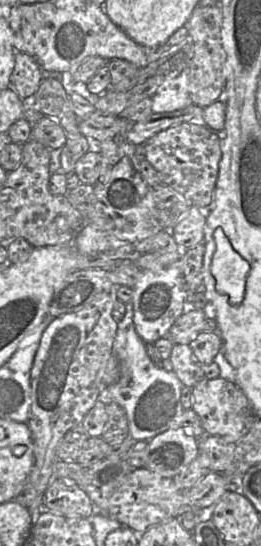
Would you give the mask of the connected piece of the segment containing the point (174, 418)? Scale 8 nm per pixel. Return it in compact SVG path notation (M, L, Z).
M133 302L127 303L125 308L124 317L117 324L115 342L113 344L113 354L119 361L120 375L118 380L109 386L109 397L125 410L130 437L134 441L149 441L169 429L181 427L181 416L184 413L184 409L181 405L180 397L183 385L176 374L171 370L170 358L161 364L156 364L151 360L147 353L146 343L142 341L134 327Z

